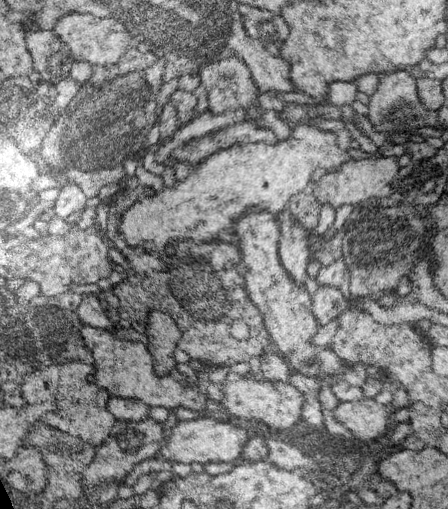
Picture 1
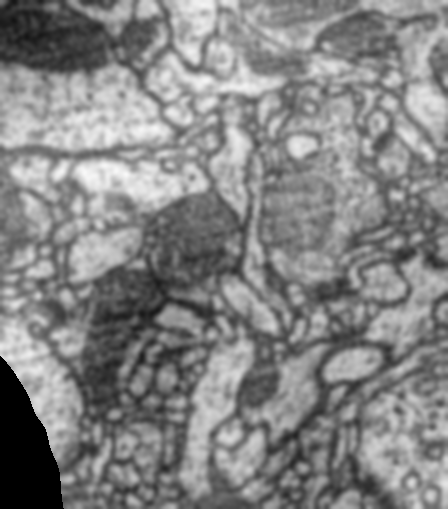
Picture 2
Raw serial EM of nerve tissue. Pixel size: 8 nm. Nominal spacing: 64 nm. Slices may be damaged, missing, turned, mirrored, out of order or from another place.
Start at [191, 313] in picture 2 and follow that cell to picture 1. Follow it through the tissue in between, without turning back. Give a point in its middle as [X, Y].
[336, 273]

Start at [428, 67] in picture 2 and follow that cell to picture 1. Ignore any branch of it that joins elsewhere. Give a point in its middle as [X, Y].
[7, 168]

